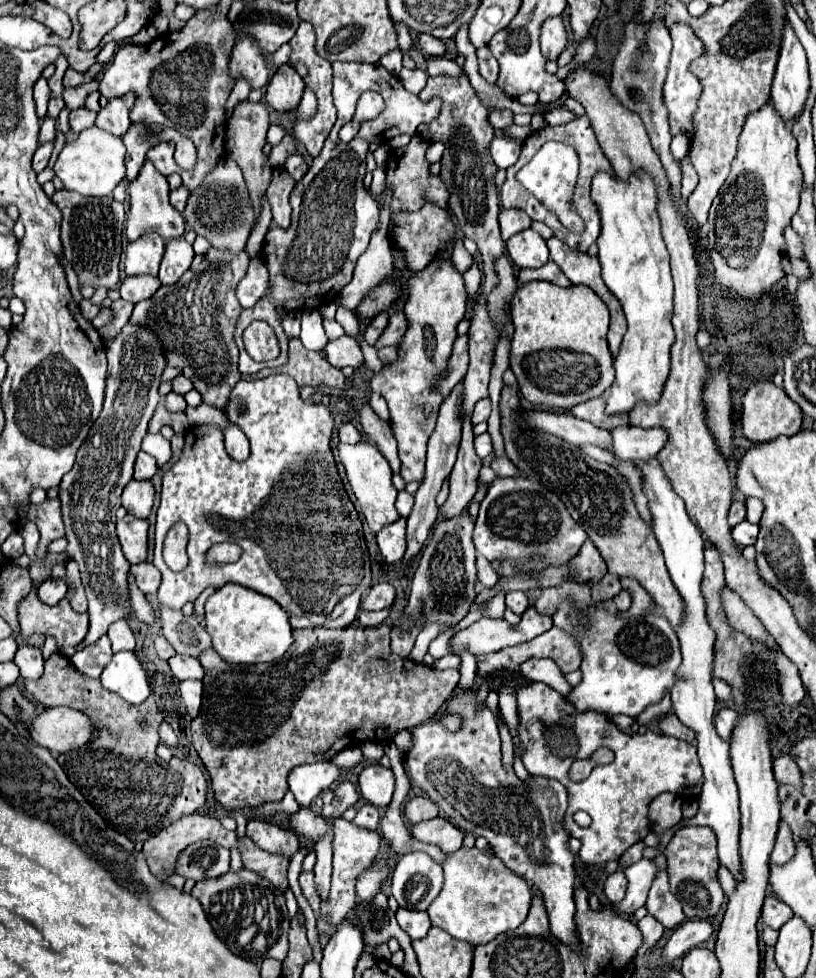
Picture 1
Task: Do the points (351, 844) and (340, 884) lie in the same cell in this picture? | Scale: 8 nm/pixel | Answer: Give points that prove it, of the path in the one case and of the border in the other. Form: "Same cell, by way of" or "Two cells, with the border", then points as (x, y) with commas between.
Same cell, by way of (344, 865), (337, 871), (337, 881)

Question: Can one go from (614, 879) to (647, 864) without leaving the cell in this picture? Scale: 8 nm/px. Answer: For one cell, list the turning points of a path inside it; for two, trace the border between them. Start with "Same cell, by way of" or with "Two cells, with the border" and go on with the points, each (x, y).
Two cells, with the border (609, 904), (620, 903), (626, 895), (628, 882), (624, 870)

